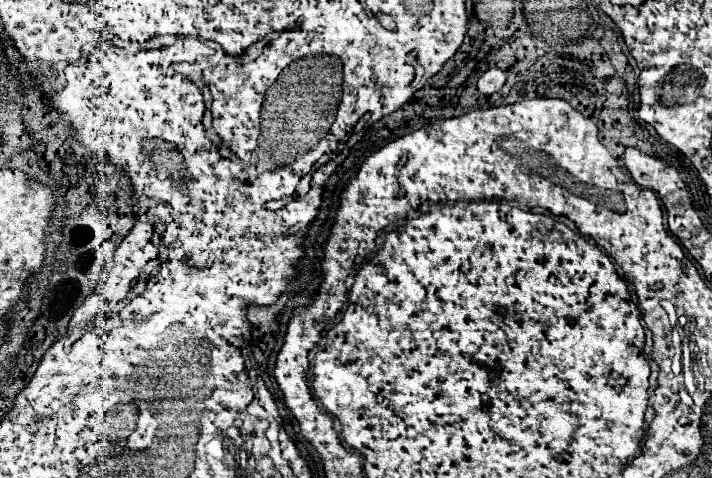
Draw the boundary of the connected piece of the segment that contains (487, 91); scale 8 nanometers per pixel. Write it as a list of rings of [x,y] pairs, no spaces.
[[[493,67],[493,69],[487,69],[487,71],[479,77],[477,89],[479,89],[481,95],[491,95],[491,93],[499,91],[499,89],[503,87],[503,83],[505,83],[505,73],[503,73],[501,69]]]

